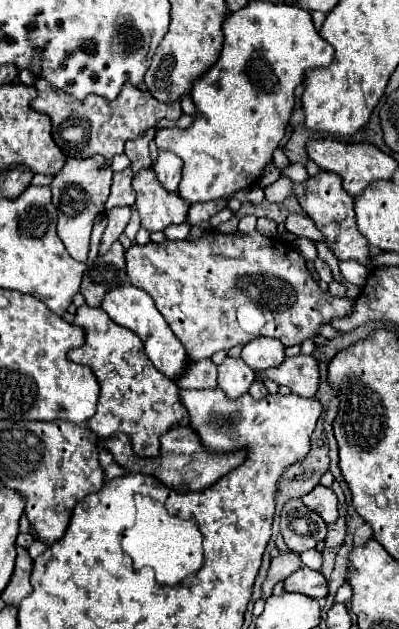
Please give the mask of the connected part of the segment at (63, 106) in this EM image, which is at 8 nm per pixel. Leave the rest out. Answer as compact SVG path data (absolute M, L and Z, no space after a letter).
M39 79L35 83L37 87L37 99L33 101L33 109L47 113L53 121L53 139L63 151L65 157L93 157L103 155L109 163L113 155L123 153L123 145L127 139L137 139L145 135L147 129L155 127L159 119L165 117L167 105L151 97L147 91L139 91L133 85L123 85L119 97L115 101L105 101L103 97L89 95L83 101L77 101L75 97L69 97L67 93L61 93L53 85L49 85L45 79Z

